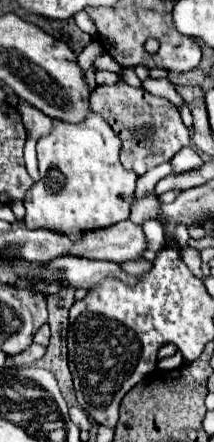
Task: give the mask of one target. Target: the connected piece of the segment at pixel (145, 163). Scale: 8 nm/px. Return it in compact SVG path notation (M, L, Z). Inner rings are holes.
M116 82L112 86L96 86L90 94L90 108L104 114L106 122L122 140L122 166L126 170L134 170L138 176L144 176L150 168L162 162L170 162L184 146L190 144L188 128L182 124L180 112L168 100L152 96L144 88L132 88L126 82Z

